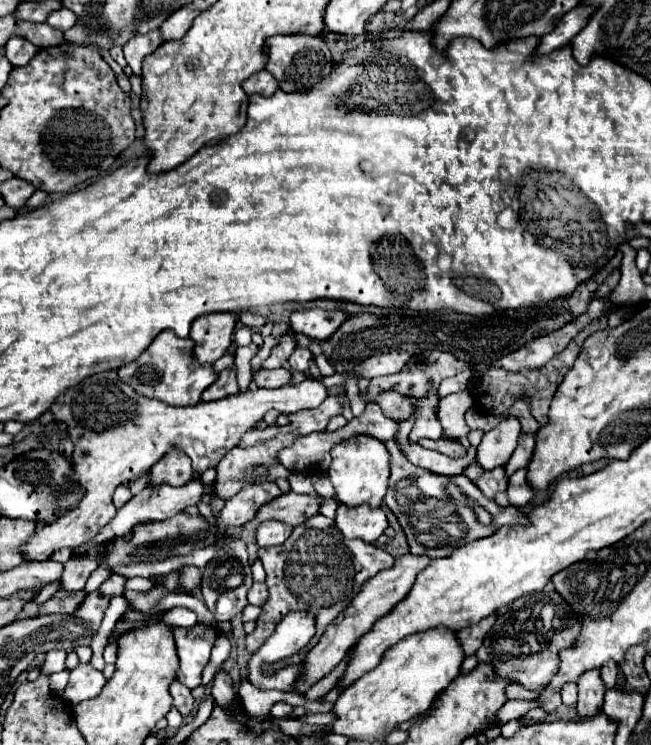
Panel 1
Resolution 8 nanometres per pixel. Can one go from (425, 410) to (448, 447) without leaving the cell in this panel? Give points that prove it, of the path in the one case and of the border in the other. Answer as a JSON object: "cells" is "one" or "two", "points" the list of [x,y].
{"cells":"two","points":[[418,443],[418,441],[420,441],[420,439],[424,437],[433,438],[437,436],[442,436]]}

